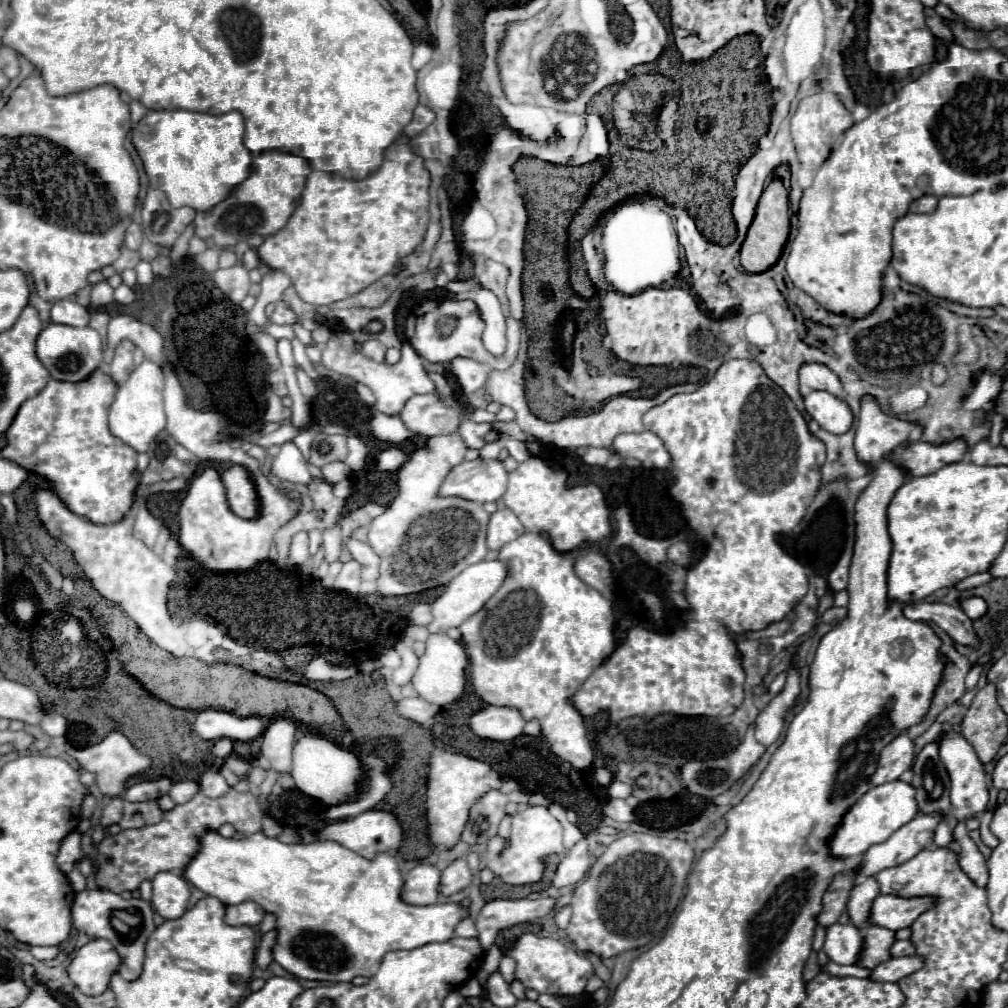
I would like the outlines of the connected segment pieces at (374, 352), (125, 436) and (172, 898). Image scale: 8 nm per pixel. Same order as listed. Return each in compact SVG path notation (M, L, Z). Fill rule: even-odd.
M364 341L364 343L360 343L360 351L366 357L382 363L384 361L384 353L386 353L386 347L380 341Z
M142 361L132 371L128 381L122 383L116 391L116 399L110 407L110 421L108 421L110 433L138 453L144 453L148 445L158 437L158 433L162 433L166 427L162 389L164 389L162 369L152 361Z
M170 871L158 873L152 879L152 907L164 919L178 919L186 911L190 899L190 887L182 875Z

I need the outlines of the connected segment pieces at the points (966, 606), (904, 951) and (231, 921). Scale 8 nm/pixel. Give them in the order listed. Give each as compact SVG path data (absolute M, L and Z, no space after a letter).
M970 597L970 599L964 599L964 601L962 601L962 609L964 609L972 619L978 619L978 617L982 617L982 613L986 613L986 601L980 599L980 597Z
M894 941L892 947L890 947L890 955L892 955L892 957L906 957L906 955L914 955L912 941Z
M244 901L238 905L226 905L226 915L224 921L228 925L248 925L256 927L266 913L252 901Z

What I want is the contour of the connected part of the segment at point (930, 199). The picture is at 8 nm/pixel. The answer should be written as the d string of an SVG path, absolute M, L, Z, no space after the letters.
M924 195L920 199L916 199L912 205L910 205L910 211L912 213L932 213L938 205L938 197L936 195Z

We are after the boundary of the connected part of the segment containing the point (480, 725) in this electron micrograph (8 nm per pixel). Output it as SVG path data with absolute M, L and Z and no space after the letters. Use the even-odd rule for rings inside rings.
M484 707L470 717L472 731L482 739L492 741L512 741L522 735L524 719L516 709L508 707Z

